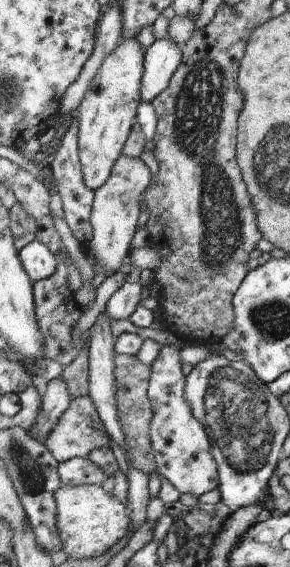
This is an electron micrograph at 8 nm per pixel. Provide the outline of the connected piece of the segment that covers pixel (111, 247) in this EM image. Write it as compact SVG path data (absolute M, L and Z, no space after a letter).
M121 154L110 178L98 191L93 192L93 233L92 242L87 247L107 270L121 270L122 264L126 262L126 256L132 248L133 236L137 231L141 194L149 187L152 178L150 169L140 157L132 158Z

